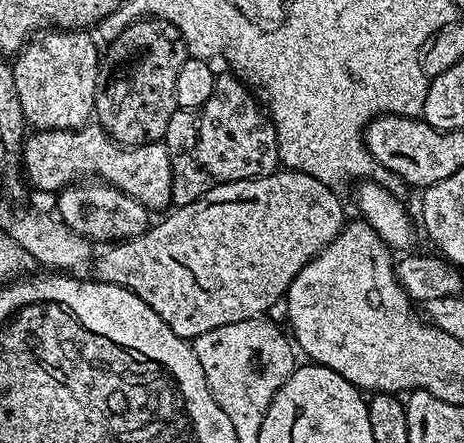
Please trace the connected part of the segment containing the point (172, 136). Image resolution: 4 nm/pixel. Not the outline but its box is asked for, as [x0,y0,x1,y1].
[164,71,280,198]

